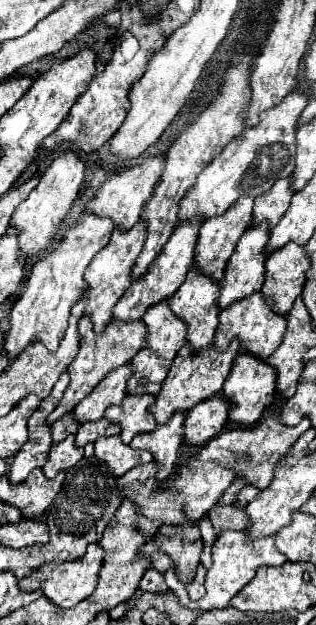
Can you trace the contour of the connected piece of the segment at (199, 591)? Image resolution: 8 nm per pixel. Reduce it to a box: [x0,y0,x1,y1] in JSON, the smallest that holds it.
[185,565,207,599]

